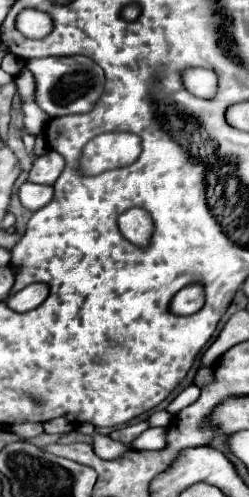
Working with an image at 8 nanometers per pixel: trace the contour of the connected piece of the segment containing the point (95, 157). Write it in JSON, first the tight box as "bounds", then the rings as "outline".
{"bounds":[79,133,140,175],"outline":[[[134,133],[96,137],[84,147],[79,169],[85,175],[98,175],[108,169],[126,167],[138,159],[140,151],[140,137]]]}

